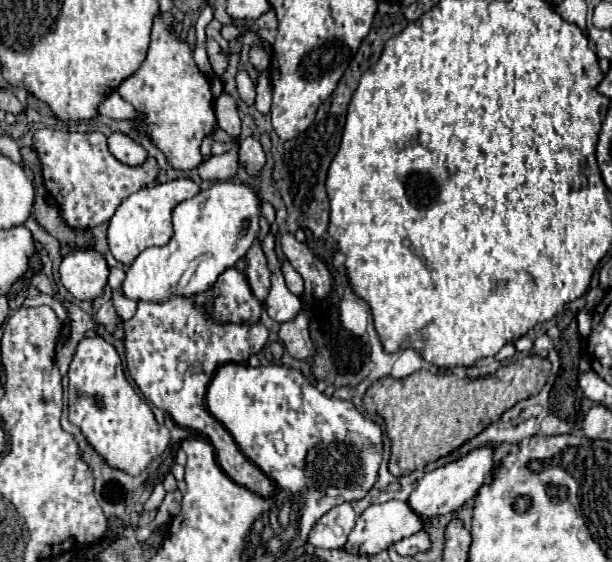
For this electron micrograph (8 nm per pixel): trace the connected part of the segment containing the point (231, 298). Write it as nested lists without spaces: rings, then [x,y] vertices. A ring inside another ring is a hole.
[[[236,268],[222,272],[212,288],[188,296],[188,300],[198,308],[204,308],[206,318],[216,324],[254,324],[262,314],[262,302],[252,294],[246,274]]]

